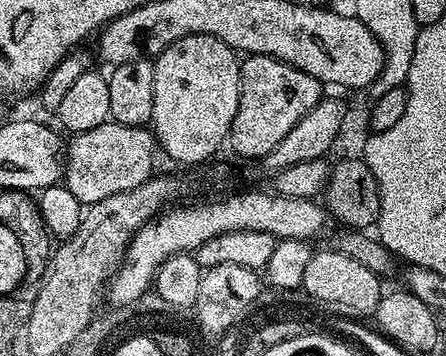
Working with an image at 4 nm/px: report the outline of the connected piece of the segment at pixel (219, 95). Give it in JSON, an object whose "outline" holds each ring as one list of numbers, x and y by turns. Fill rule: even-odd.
{"outline":[[188,35,179,41,175,41,170,47,166,47,162,55,156,56,153,68,155,69,155,105,153,106,153,118,151,130,156,142,177,163,201,163,209,159,228,140,231,121,235,121,235,109,239,109,239,93,241,92,241,63,238,52,234,51,223,41,219,41,210,35]]}

